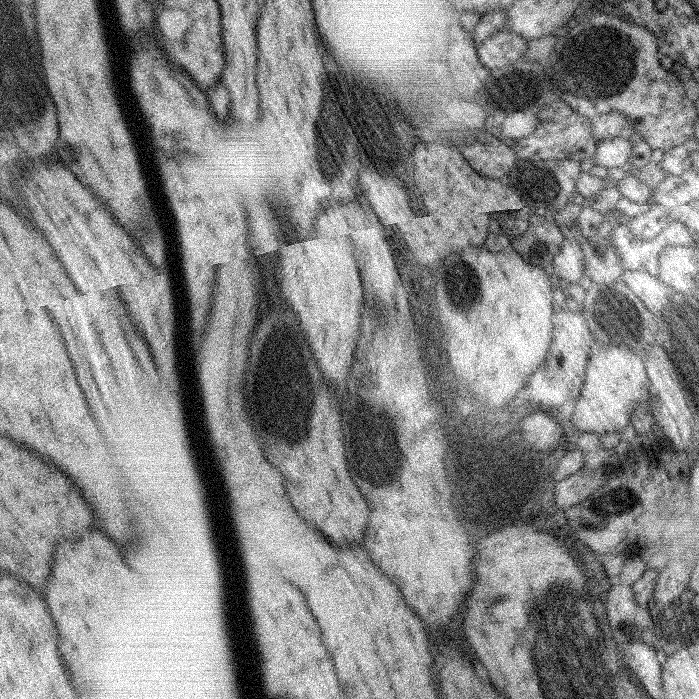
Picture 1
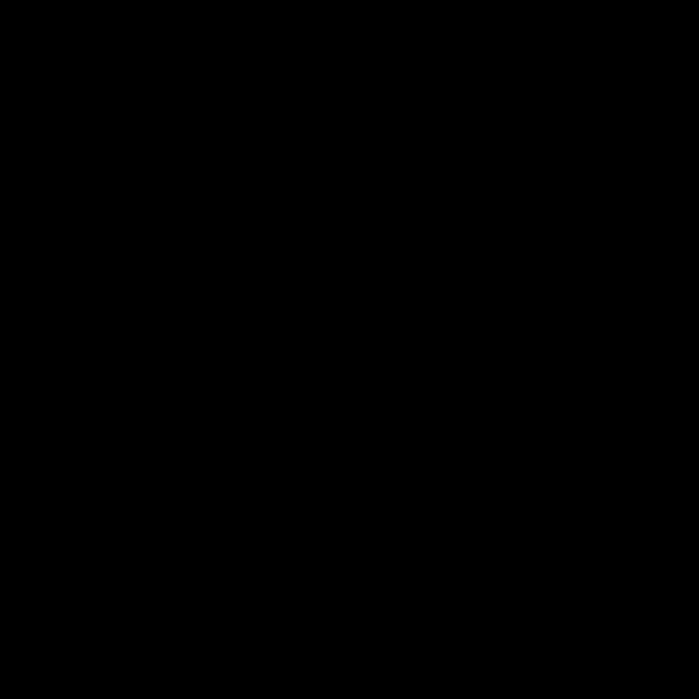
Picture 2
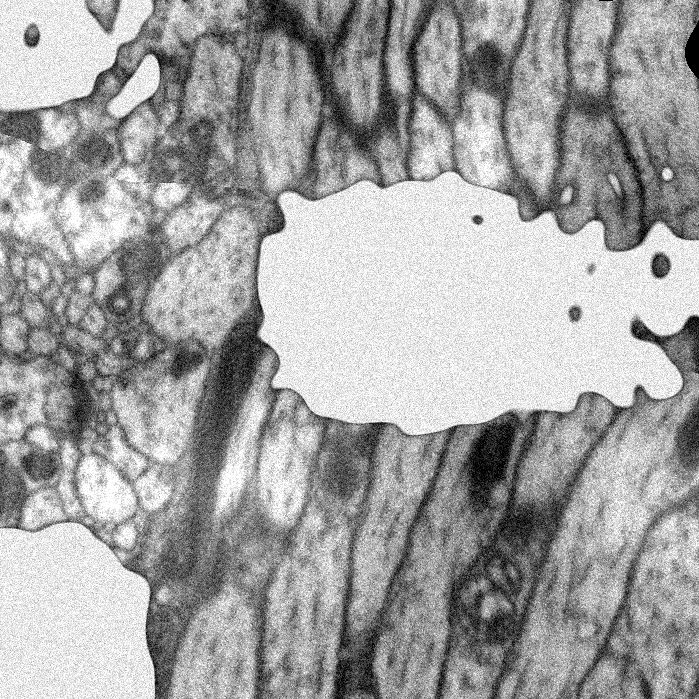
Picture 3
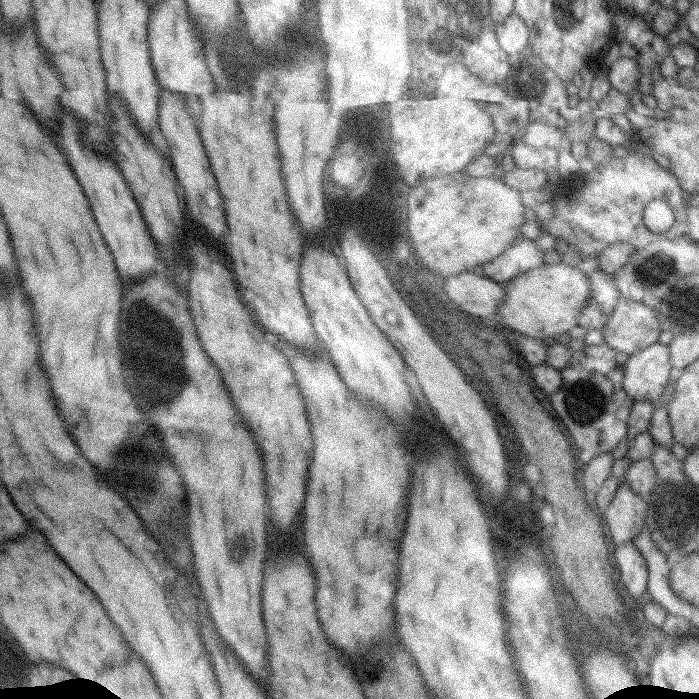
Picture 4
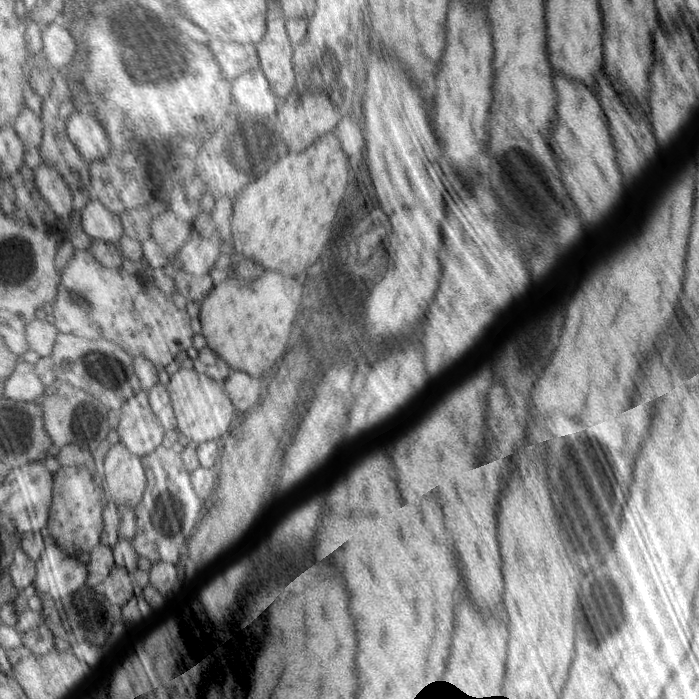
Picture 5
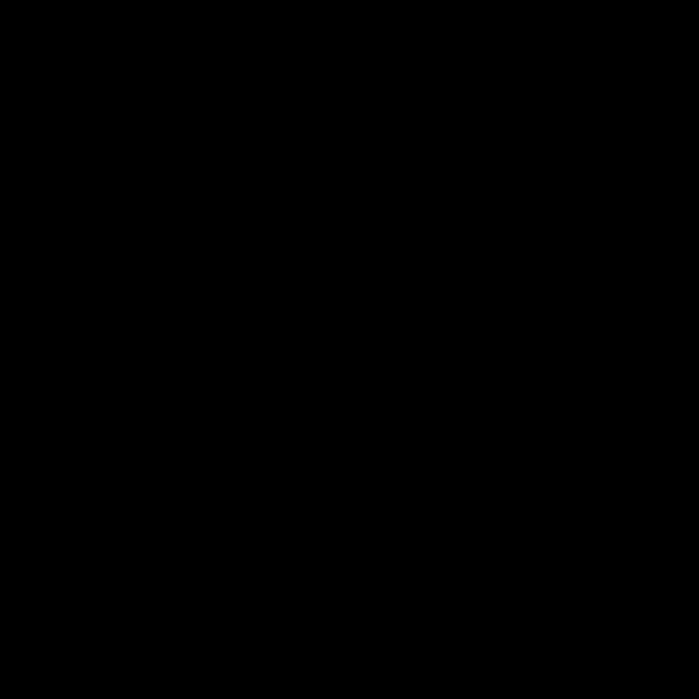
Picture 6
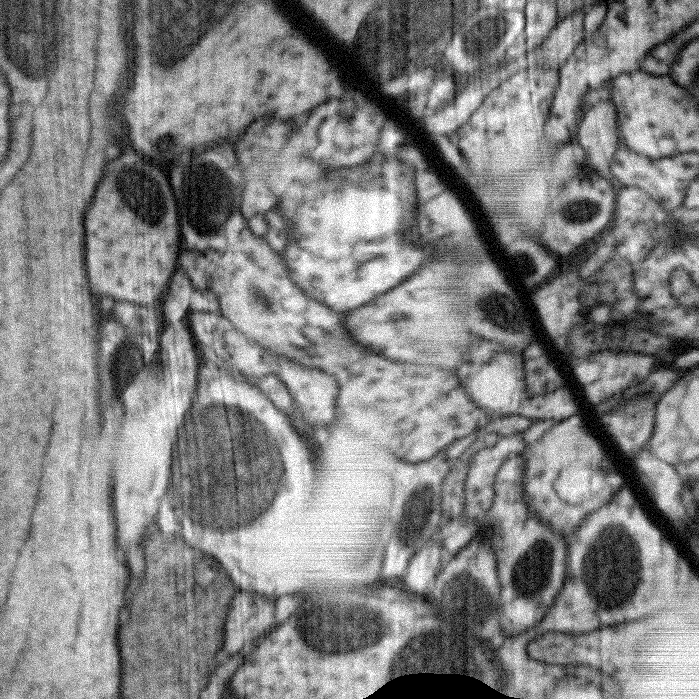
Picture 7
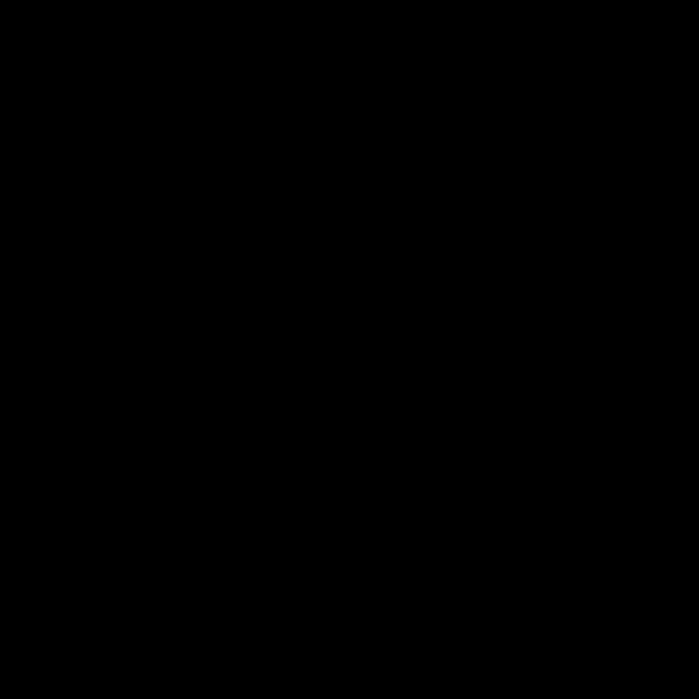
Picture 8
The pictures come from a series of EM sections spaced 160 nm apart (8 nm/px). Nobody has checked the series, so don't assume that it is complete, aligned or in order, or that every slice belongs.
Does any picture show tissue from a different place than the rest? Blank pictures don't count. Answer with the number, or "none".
7

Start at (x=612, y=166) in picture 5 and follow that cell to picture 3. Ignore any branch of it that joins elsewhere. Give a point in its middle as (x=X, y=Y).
(x=429, y=155)

